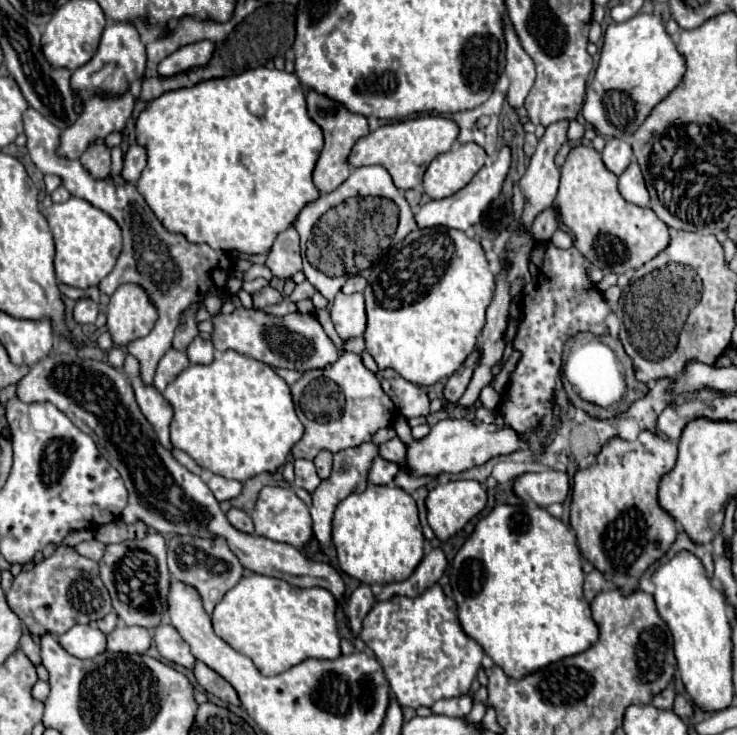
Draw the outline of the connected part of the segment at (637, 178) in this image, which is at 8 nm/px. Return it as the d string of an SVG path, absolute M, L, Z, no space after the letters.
M632 161L628 165L628 169L620 175L620 183L618 183L618 189L620 189L620 195L634 203L634 205L640 205L640 207L648 207L650 203L650 197L648 197L648 189L646 189L646 183L644 183L644 177L642 177L642 171L638 167L636 161Z

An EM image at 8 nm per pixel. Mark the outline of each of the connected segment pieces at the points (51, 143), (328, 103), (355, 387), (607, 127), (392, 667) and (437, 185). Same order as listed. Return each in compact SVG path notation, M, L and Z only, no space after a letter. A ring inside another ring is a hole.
M28 107L22 115L24 121L24 133L26 133L26 149L34 161L34 165L44 173L60 175L64 181L64 187L74 195L80 197L94 207L108 213L118 227L122 229L122 253L118 257L116 267L110 275L106 275L98 289L100 293L112 295L120 285L134 283L140 285L146 293L150 303L158 311L158 321L154 323L154 329L144 339L136 339L128 345L128 353L138 359L140 363L140 379L148 387L152 385L156 365L166 355L168 349L172 349L172 337L176 327L180 325L180 315L188 311L192 305L198 305L198 309L204 309L204 301L210 295L218 295L220 299L226 299L230 293L226 289L228 279L232 275L232 259L226 251L216 251L208 245L194 245L188 243L182 235L170 233L164 229L164 225L156 219L152 209L146 205L144 197L136 191L132 183L124 183L122 177L106 177L104 181L94 181L90 173L82 167L80 161L64 161L56 157L58 137L60 129L52 125L40 111Z
M314 89L306 91L306 107L308 107L310 119L324 133L324 149L322 149L318 161L316 161L312 177L314 177L314 185L318 187L320 195L326 195L326 193L332 193L334 189L338 189L348 179L348 175L350 175L348 155L350 155L354 143L358 139L362 139L364 135L368 135L368 123L366 123L364 115L348 111L342 103L338 103L338 101L326 97L326 95L320 95Z
M342 353L340 359L338 359L334 365L330 365L330 367L312 369L312 371L302 373L302 377L300 377L294 385L290 385L290 391L292 391L292 399L294 399L294 403L296 403L296 413L298 413L302 425L304 425L304 429L306 429L304 435L302 435L302 439L292 447L292 457L294 457L294 459L300 459L300 457L302 457L302 459L314 459L322 449L328 449L328 451L332 451L332 453L338 453L338 451L348 449L348 447L358 447L360 443L370 441L370 439L372 439L372 433L374 433L376 429L388 427L393 420L392 409L395 409L394 404L391 399L388 399L388 395L382 391L382 387L380 387L376 375L374 375L372 371L368 371L366 365L362 363L362 359L360 359L358 355L354 355L354 353ZM318 377L326 377L326 379L334 381L334 383L342 389L342 393L344 393L344 399L346 399L344 411L342 411L342 417L336 419L336 421L330 421L330 423L316 423L316 421L310 421L310 419L302 413L302 409L300 409L300 397L302 397L304 387L306 387L310 381L318 379ZM354 395L356 395L356 397L360 395L360 407L358 407L358 403L348 401L348 399L354 399Z
M638 13L624 23L612 23L604 35L598 69L586 91L582 115L604 139L630 137L650 111L680 85L684 71L684 59L658 15Z
M438 583L414 599L392 597L390 601L378 601L372 611L364 617L360 637L382 663L396 701L402 707L412 709L418 709L422 705L430 707L440 699L454 699L466 695L484 657L484 649L464 633L456 615L456 603L444 595Z
M464 143L438 155L424 173L424 191L430 199L444 199L464 189L484 167L486 151L478 143Z

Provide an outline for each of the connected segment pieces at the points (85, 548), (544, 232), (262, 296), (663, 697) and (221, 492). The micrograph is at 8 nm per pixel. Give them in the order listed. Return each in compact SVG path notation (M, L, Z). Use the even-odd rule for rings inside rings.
M90 539L90 541L82 541L76 551L80 551L80 555L88 557L88 559L94 559L94 561L100 561L104 557L104 551L106 551L106 543L98 541L98 539Z
M546 207L544 211L540 211L532 223L532 233L534 239L550 239L552 233L558 229L558 215L554 207Z
M266 285L260 293L256 293L254 297L254 305L258 307L258 309L262 309L262 307L266 307L266 305L278 305L278 303L282 303L282 295L274 289L274 287L270 287L270 285Z
M670 685L666 691L662 691L660 695L656 695L656 699L652 701L652 705L658 707L660 711L672 709L672 703L674 703L674 687L672 687L672 685Z
M212 475L212 479L208 481L210 491L214 493L214 497L218 501L226 501L226 499L234 499L242 493L242 483L236 479L226 479L222 475Z

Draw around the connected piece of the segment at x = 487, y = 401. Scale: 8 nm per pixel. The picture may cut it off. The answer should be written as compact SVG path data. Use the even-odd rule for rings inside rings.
M490 384L482 389L479 400L481 402L481 408L487 410L495 410L498 406L500 395L496 392Z

